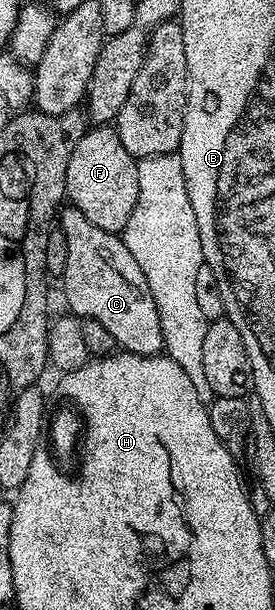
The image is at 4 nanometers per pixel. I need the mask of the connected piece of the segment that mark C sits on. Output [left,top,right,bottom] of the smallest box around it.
[58,205,164,355]

